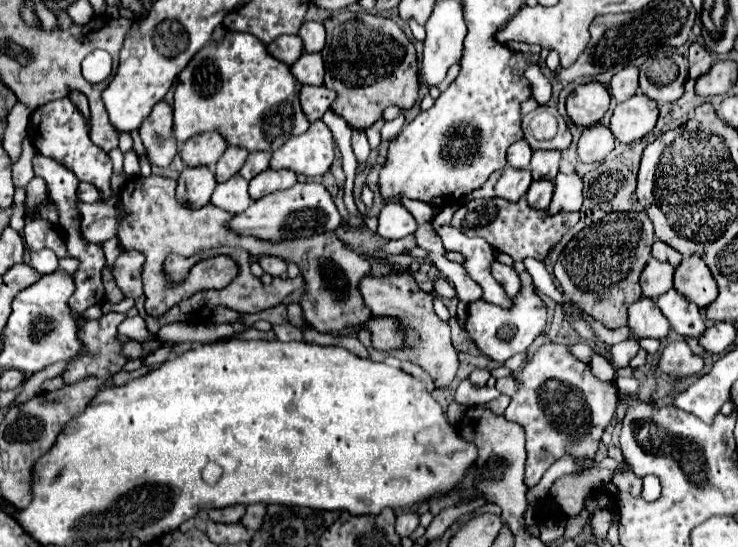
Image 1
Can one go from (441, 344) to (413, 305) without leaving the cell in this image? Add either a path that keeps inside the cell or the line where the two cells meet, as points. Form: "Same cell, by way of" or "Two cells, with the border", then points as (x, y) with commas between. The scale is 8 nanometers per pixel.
Same cell, by way of (419, 328)

